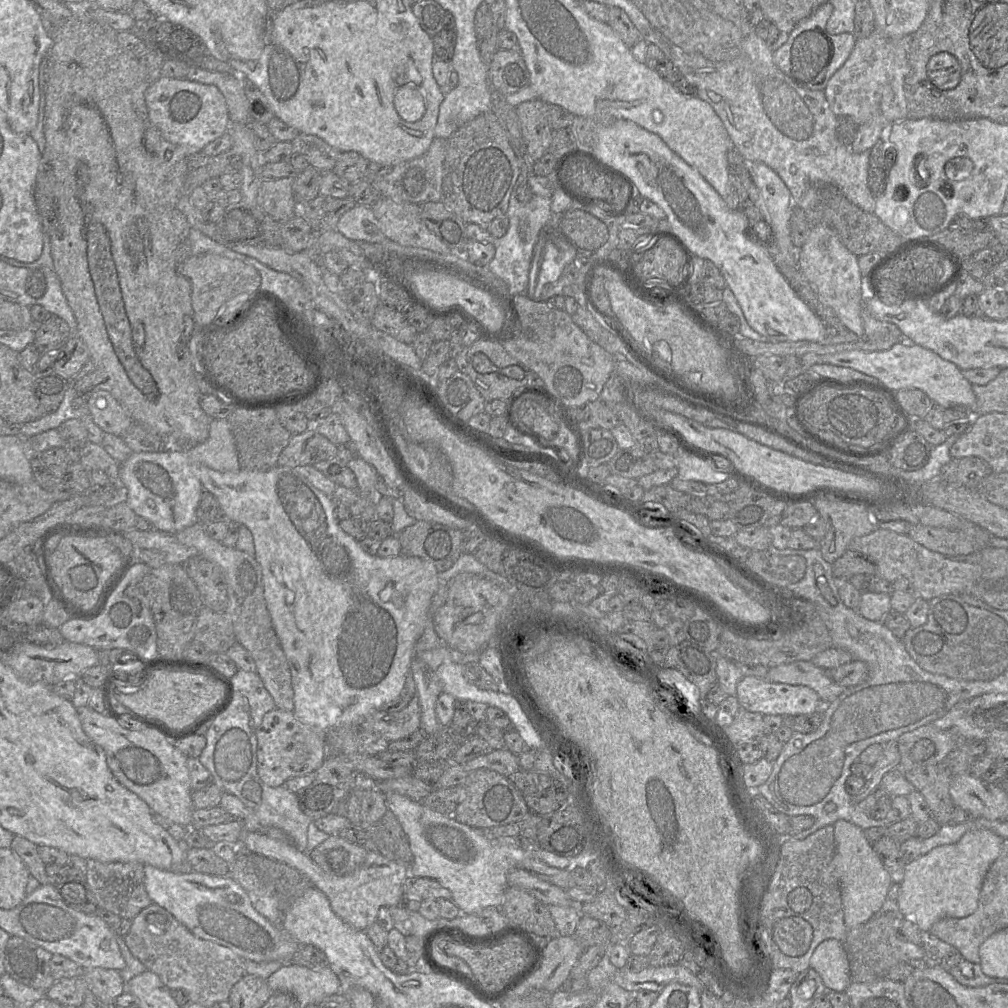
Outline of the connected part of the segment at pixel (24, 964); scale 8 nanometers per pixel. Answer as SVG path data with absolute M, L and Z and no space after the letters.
M10 936L5 947L5 973L16 981L48 991L55 979L50 972L52 953L19 936Z

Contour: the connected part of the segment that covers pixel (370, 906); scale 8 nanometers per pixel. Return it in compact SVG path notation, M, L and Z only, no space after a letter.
M244 829L240 834L239 843L234 845L241 845L245 851L265 856L297 870L310 885L326 895L333 912L358 931L365 931L376 921L380 908L398 906L403 897L403 884L410 870L410 866L391 861L379 852L368 852L364 862L353 873L334 876L324 872L307 852L299 851L293 844L270 838L262 832L249 832Z

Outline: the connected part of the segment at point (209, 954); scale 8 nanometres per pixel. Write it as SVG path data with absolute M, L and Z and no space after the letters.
M155 903L141 910L132 919L131 928L124 937L124 942L131 954L148 971L158 975L170 990L184 990L188 993L190 1002L205 1007L212 1007L215 1003L228 1000L232 987L246 974L243 959L230 948L194 936L170 912Z

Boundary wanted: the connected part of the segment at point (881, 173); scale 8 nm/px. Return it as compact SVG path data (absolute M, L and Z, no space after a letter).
M882 139L871 148L868 160L868 187L874 196L885 191L889 170L896 159L896 148Z

